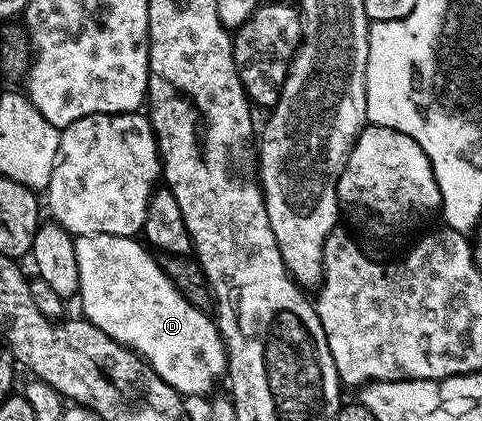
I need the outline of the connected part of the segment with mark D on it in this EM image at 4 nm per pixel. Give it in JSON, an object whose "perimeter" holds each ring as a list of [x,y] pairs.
{"perimeter":[[[79,234],[75,237],[76,264],[80,268],[78,294],[82,298],[81,313],[85,321],[150,363],[151,368],[178,394],[206,394],[228,374],[226,345],[222,342],[217,321],[207,311],[188,304],[186,297],[174,287],[174,281],[162,270],[161,261],[157,257],[154,259],[155,255],[138,241],[137,237],[107,234]]]}

